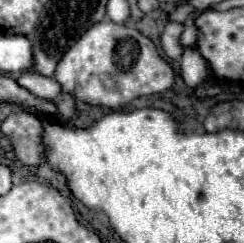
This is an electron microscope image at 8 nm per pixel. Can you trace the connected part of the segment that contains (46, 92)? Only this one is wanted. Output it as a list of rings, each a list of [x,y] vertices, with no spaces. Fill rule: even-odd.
[[[25,71],[25,73],[21,73],[19,79],[17,79],[17,83],[21,87],[25,87],[27,91],[31,91],[33,95],[41,97],[41,99],[53,99],[61,91],[61,85],[57,83],[57,79],[45,77],[45,75],[37,73],[37,71]]]

